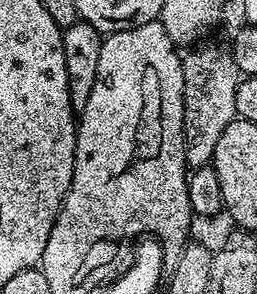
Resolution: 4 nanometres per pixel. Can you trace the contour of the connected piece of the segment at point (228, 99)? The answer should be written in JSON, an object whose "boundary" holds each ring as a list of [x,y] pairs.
{"boundary":[[[196,46],[182,56],[184,85],[184,157],[190,168],[208,165],[213,160],[215,144],[226,127],[236,120],[235,91],[241,74],[228,48]]]}

